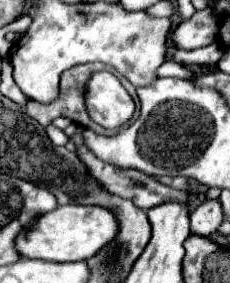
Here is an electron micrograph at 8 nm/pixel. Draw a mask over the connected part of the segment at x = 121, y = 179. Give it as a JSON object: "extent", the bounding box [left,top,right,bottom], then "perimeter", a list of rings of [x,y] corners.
{"extent":[70,134,190,210],"perimeter":[[[80,134],[72,136],[70,140],[76,144],[78,154],[80,154],[82,162],[88,166],[90,174],[92,174],[108,192],[114,192],[114,194],[118,194],[118,196],[122,196],[122,198],[132,200],[138,208],[142,208],[142,210],[144,210],[144,208],[154,208],[154,206],[166,204],[166,202],[180,202],[180,204],[188,204],[188,202],[190,202],[190,194],[188,194],[188,192],[180,192],[180,190],[162,186],[160,182],[156,182],[152,176],[148,176],[148,174],[144,174],[144,172],[138,172],[138,170],[120,170],[120,168],[116,168],[116,166],[110,166],[110,164],[98,160],[98,158],[82,144],[82,136],[80,136]]]}

